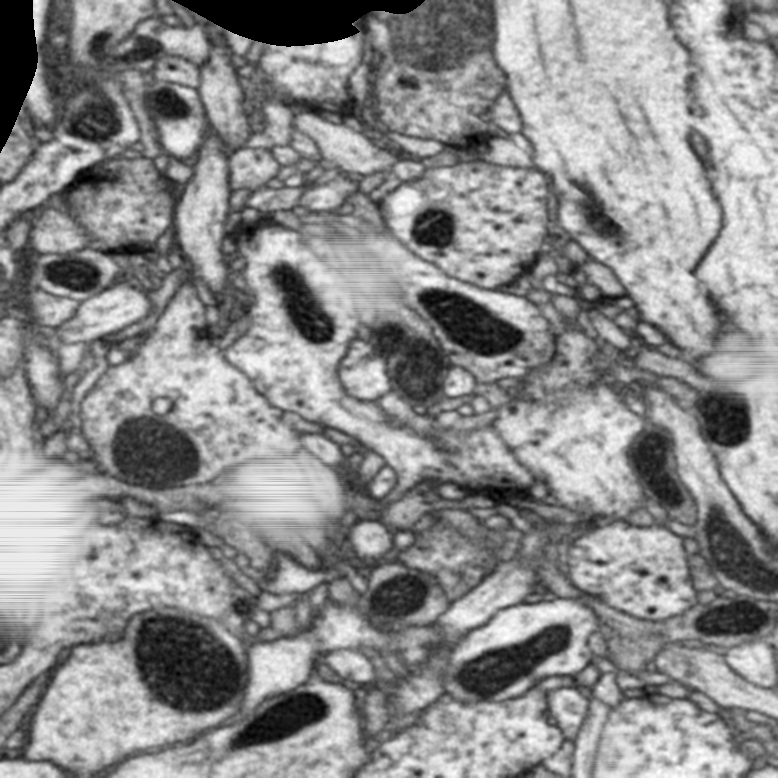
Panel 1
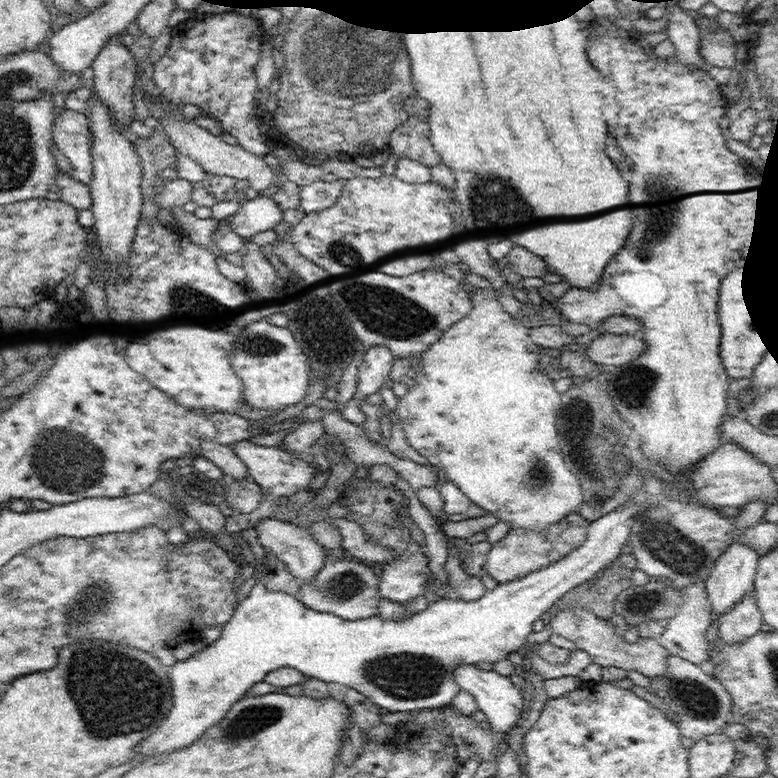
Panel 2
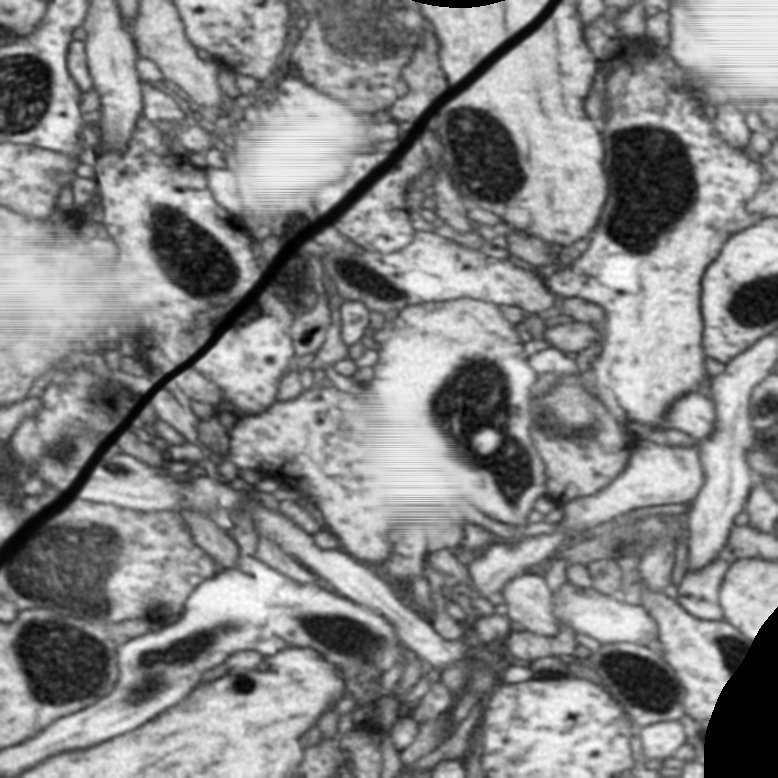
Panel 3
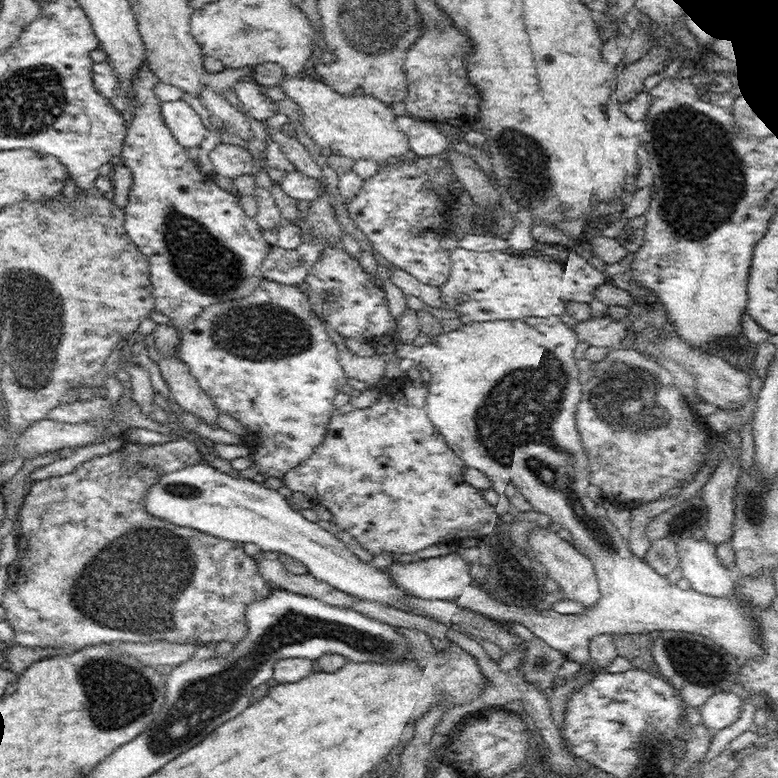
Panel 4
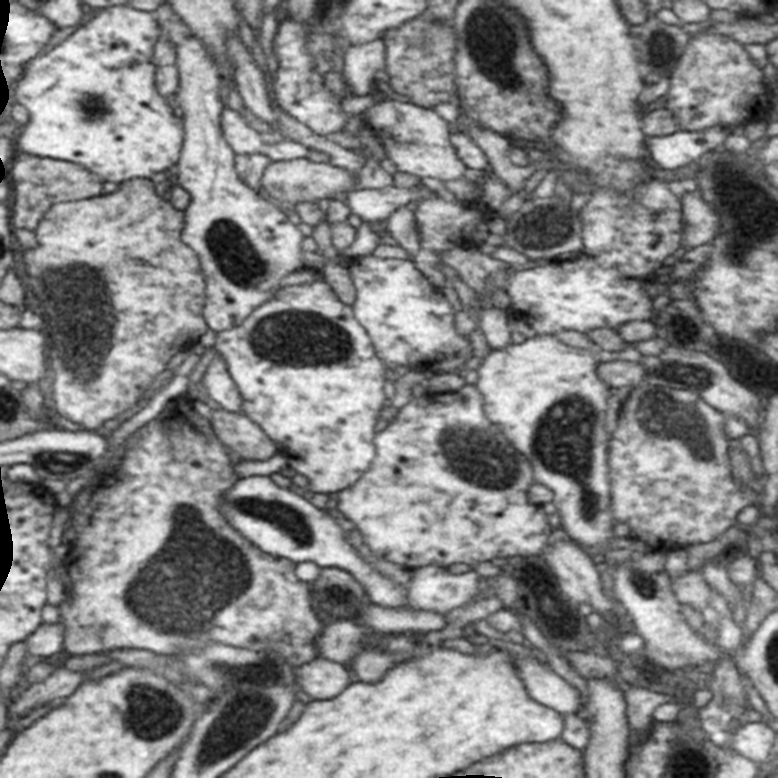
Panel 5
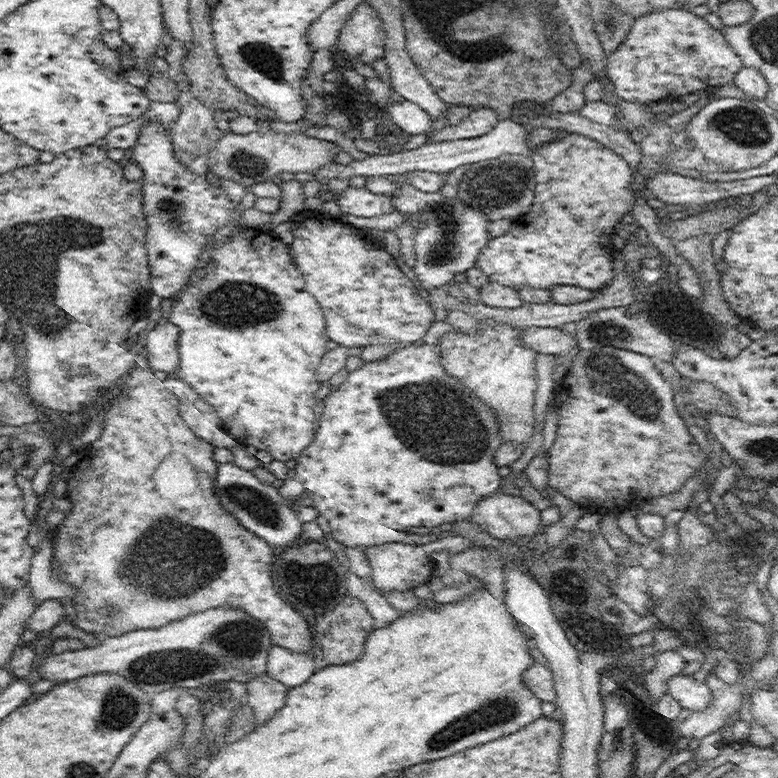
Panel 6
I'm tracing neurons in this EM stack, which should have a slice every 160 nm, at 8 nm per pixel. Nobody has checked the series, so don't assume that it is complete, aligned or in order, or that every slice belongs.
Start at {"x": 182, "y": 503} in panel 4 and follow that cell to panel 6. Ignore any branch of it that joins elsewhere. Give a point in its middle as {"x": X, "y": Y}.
{"x": 261, "y": 509}

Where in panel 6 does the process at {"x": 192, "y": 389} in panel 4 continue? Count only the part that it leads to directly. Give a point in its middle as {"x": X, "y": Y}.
{"x": 163, "y": 345}

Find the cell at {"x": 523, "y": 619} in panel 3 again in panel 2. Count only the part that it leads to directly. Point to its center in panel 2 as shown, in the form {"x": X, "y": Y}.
{"x": 596, "y": 636}

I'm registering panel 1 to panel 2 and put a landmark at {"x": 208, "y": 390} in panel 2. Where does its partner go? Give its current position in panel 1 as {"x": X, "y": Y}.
{"x": 295, "y": 392}

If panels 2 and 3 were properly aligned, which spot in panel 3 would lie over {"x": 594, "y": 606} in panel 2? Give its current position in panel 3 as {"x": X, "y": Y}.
{"x": 556, "y": 587}

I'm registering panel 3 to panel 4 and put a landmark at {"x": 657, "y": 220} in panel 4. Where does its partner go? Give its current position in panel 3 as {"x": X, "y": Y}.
{"x": 612, "y": 231}

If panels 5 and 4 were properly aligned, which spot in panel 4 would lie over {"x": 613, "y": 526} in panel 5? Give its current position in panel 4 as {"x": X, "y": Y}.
{"x": 575, "y": 488}

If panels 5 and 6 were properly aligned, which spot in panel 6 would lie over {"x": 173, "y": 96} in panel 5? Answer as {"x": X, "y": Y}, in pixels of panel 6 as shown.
{"x": 116, "y": 68}

